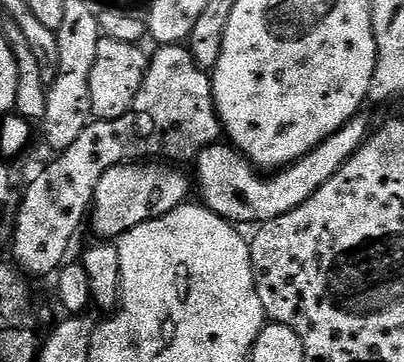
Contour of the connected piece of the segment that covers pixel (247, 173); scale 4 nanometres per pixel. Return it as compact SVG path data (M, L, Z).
M353 118L351 122L344 124L344 128L328 136L328 140L312 148L312 152L269 176L259 172L229 144L206 146L204 152L200 152L192 163L192 178L196 183L196 194L202 197L199 198L201 205L208 207L216 216L235 224L271 222L300 208L300 204L304 204L308 196L312 196L321 186L328 184L328 180L332 180L332 176L336 176L341 166L365 144L368 129L366 130L364 118Z

